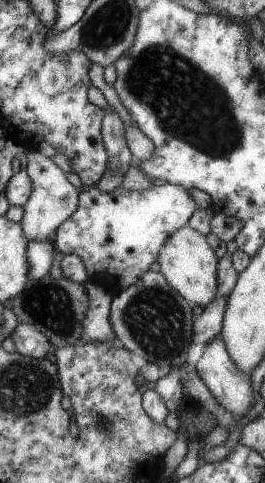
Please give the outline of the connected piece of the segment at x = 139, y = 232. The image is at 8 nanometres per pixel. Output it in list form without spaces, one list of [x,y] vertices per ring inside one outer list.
[[[172,183],[150,186],[147,190],[125,190],[118,187],[111,192],[101,192],[99,188],[83,188],[77,192],[77,208],[65,218],[51,237],[51,244],[56,253],[77,256],[87,270],[105,270],[105,274],[115,276],[119,290],[137,282],[139,274],[148,270],[157,260],[159,248],[165,240],[179,228],[187,225],[197,206],[186,190]]]

